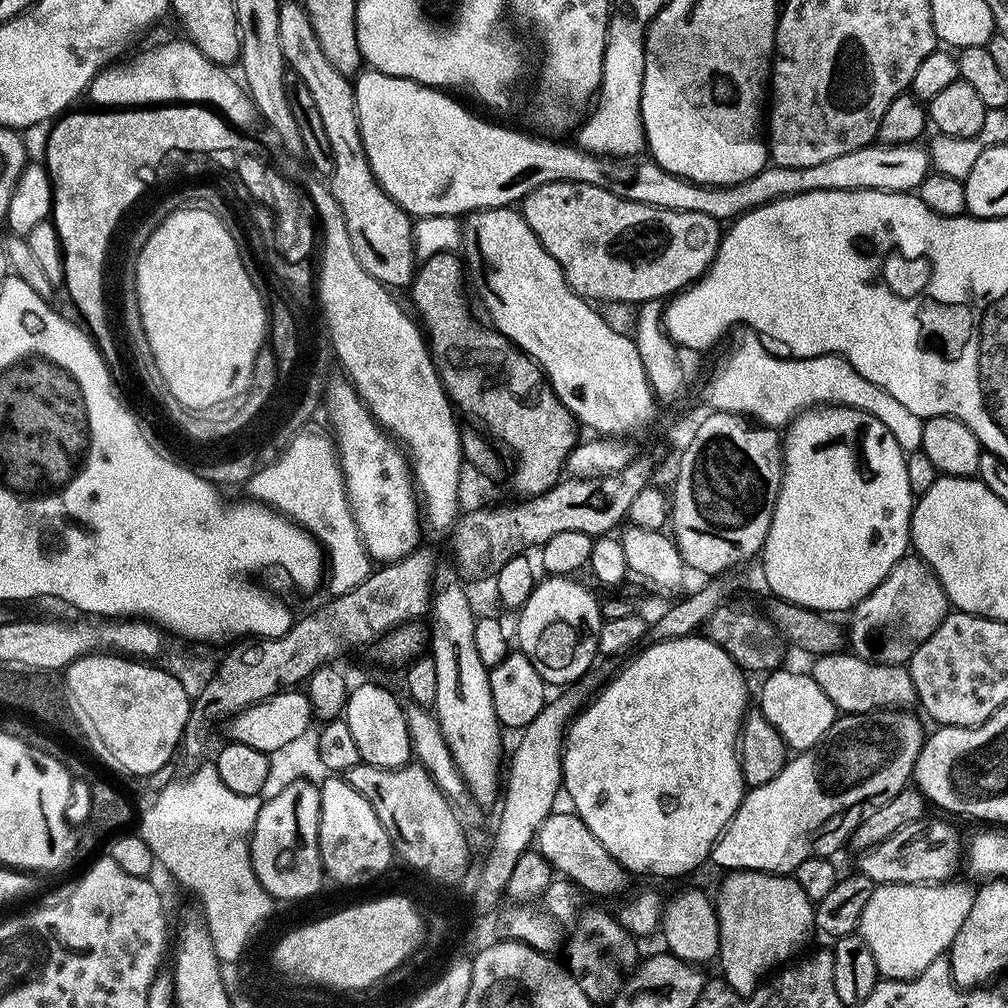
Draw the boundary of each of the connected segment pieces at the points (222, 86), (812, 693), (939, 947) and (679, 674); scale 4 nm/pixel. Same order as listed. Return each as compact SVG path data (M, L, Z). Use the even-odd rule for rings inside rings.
M170 40L150 48L128 64L101 69L89 84L88 98L100 108L159 106L164 103L209 106L236 128L243 128L254 118L256 120L255 104L239 79L235 79L227 67L205 58L191 41L182 40Z
M773 670L763 677L758 711L766 718L766 722L770 722L770 726L774 726L774 730L778 730L778 734L793 753L804 752L813 748L824 737L826 730L834 726L838 709L830 702L830 698L826 698L822 686L818 686L818 682L814 682L807 671L784 671Z
M952 883L881 884L873 887L870 902L866 902L862 910L858 932L863 936L866 946L870 946L870 954L874 954L874 962L883 979L913 980L951 949L958 930L966 922L966 914L970 914L974 895L971 887L968 889L964 884Z
M703 634L652 642L648 646L649 648L641 647L641 652L608 685L604 684L595 693L597 696L592 701L589 699L586 706L581 707L568 724L561 758L562 788L565 793L568 791L568 796L572 799L571 811L582 818L590 834L594 834L594 838L598 838L598 842L629 873L641 872L644 876L684 876L687 872L694 871L703 860L709 859L716 839L724 833L724 827L744 800L746 785L740 770L738 737L740 725L749 707L748 684L744 681L745 673L732 661L730 654L726 654L722 646L718 646Z

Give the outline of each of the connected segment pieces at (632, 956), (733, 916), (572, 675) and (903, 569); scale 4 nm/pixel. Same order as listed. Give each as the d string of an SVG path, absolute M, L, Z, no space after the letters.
M588 908L579 913L574 921L574 927L566 941L568 948L568 961L566 967L573 978L582 986L582 990L592 999L593 1005L611 1002L624 986L626 977L635 972L638 967L638 955L636 956L637 941L620 925L615 915L610 916L600 908Z
M729 872L723 878L720 893L714 896L720 927L718 965L724 971L723 980L738 995L749 996L769 973L791 961L808 935L813 935L814 901L806 898L802 886L788 874Z
M548 574L533 588L530 598L518 610L514 640L520 643L519 652L534 662L534 670L538 670L545 684L572 686L593 671L602 623L600 606L595 594L568 574Z
M905 558L895 564L886 579L869 596L862 598L862 602L851 609L852 621L846 624L846 640L853 656L861 656L863 660L875 664L904 666L912 659L918 646L922 646L922 642L926 642L926 638L938 630L949 611L948 595L942 590L940 579L933 574L932 569L919 558Z

